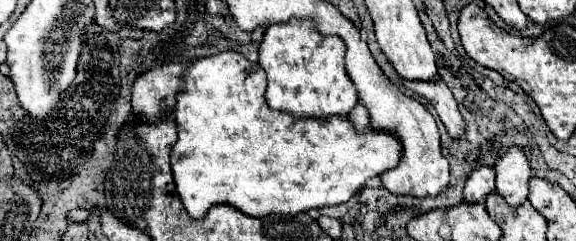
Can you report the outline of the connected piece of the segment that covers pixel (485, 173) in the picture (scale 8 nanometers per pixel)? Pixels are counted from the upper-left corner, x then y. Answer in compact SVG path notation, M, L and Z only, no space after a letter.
M478 167L472 171L472 177L468 177L464 187L464 201L466 203L482 203L490 193L496 193L494 189L496 173L492 167Z

